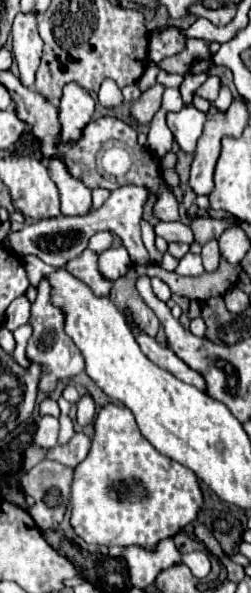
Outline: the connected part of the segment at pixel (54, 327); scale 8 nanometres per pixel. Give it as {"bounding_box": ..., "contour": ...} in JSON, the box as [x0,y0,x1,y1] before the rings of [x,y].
{"bounding_box":[26,276,84,390],"contour":[[[42,276],[38,288],[36,288],[36,300],[32,302],[30,308],[30,320],[28,324],[32,326],[32,336],[28,340],[28,348],[26,348],[26,356],[40,364],[46,374],[40,378],[40,390],[54,390],[56,382],[62,378],[74,378],[80,372],[84,372],[84,356],[82,352],[74,346],[72,338],[64,332],[64,322],[66,322],[66,314],[62,312],[62,308],[54,306],[50,300],[52,294],[52,286],[48,282],[46,276]]]}

